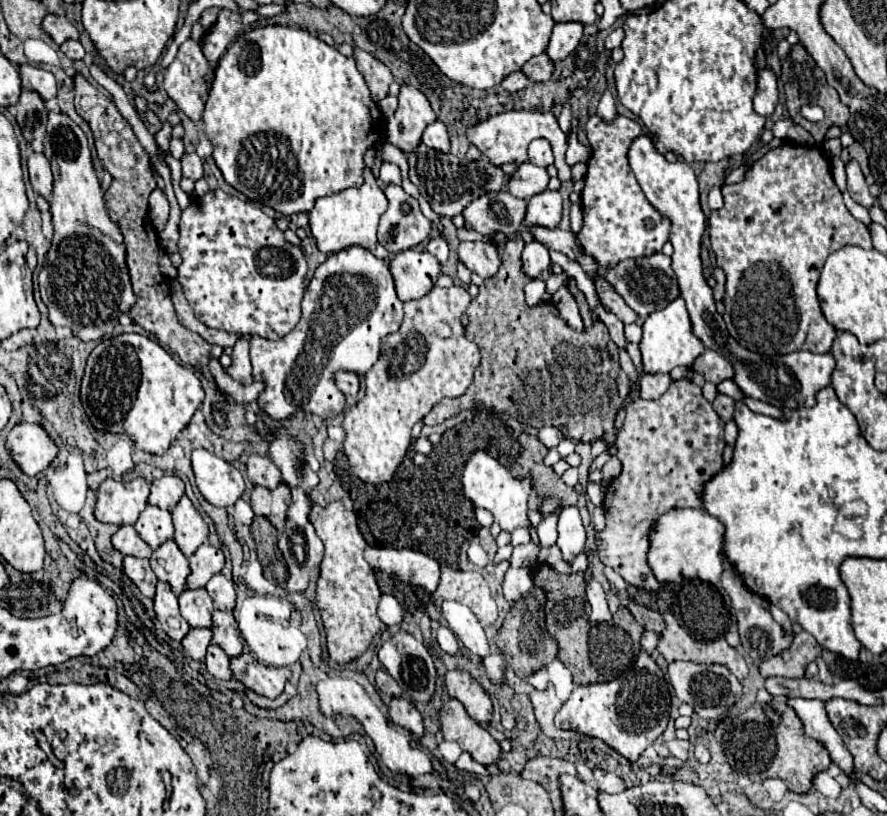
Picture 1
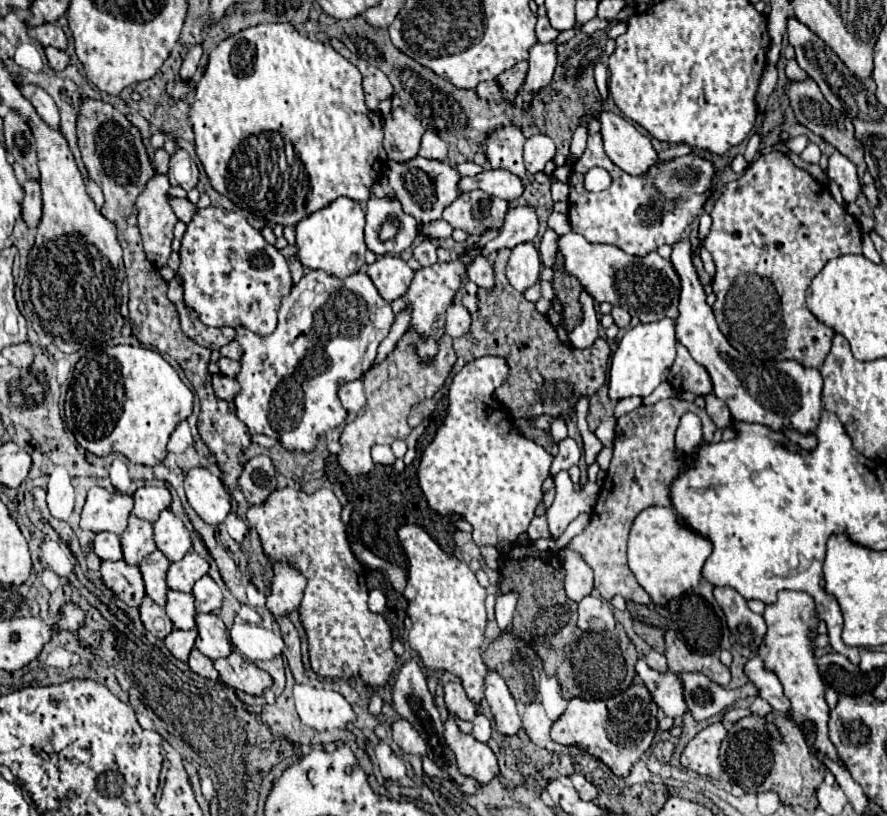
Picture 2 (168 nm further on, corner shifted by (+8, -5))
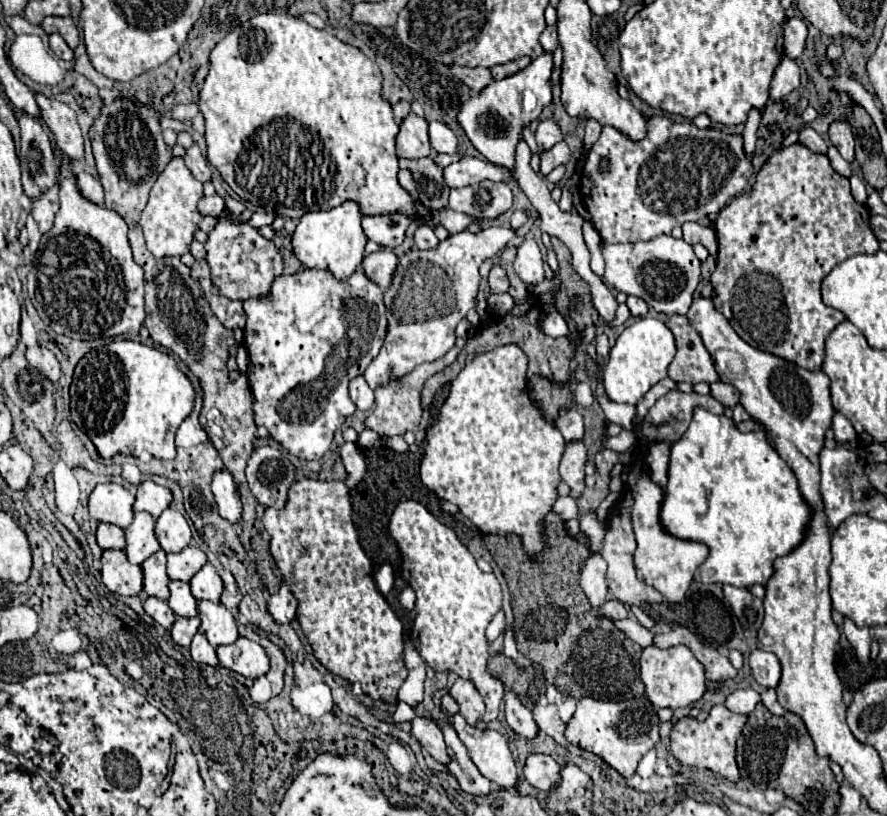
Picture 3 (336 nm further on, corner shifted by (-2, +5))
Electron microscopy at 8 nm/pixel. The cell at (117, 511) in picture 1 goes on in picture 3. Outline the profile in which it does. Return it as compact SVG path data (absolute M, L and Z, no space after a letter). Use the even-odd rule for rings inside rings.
M98 484L90 494L90 516L98 522L108 522L120 528L132 524L134 496L120 484Z

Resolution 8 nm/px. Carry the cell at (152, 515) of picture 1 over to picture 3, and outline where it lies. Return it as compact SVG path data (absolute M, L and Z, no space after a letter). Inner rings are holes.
M134 512L134 522L124 528L126 534L126 558L132 564L142 564L146 558L160 550L160 544L154 536L156 520L150 514Z

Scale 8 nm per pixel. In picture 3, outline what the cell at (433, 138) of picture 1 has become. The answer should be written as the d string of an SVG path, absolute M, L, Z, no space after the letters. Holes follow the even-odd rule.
M430 122L430 144L436 152L456 154L456 136L444 122Z

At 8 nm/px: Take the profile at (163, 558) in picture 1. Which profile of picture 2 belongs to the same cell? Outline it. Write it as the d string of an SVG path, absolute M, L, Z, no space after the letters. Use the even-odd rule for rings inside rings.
M154 550L150 556L146 556L140 562L140 572L144 576L144 586L146 586L146 594L160 606L166 604L166 592L168 592L168 584L166 584L166 572L170 568L170 560L166 560L166 556L162 556L162 552Z

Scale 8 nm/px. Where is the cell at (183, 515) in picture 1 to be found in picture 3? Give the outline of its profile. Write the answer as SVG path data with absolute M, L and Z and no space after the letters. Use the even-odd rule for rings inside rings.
M166 508L156 520L154 532L164 552L180 552L182 548L188 546L192 538L186 518L180 512L170 510L170 508Z

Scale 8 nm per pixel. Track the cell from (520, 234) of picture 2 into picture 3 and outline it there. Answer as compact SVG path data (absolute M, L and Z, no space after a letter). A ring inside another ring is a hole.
M484 228L480 234L462 230L440 240L434 250L410 250L400 256L392 286L384 292L388 334L380 354L364 372L364 380L372 390L376 386L386 386L392 378L410 374L422 362L442 358L454 346L456 324L476 306L480 264L486 258L496 258L512 238L514 230L504 228ZM452 284L456 296L452 296Z

